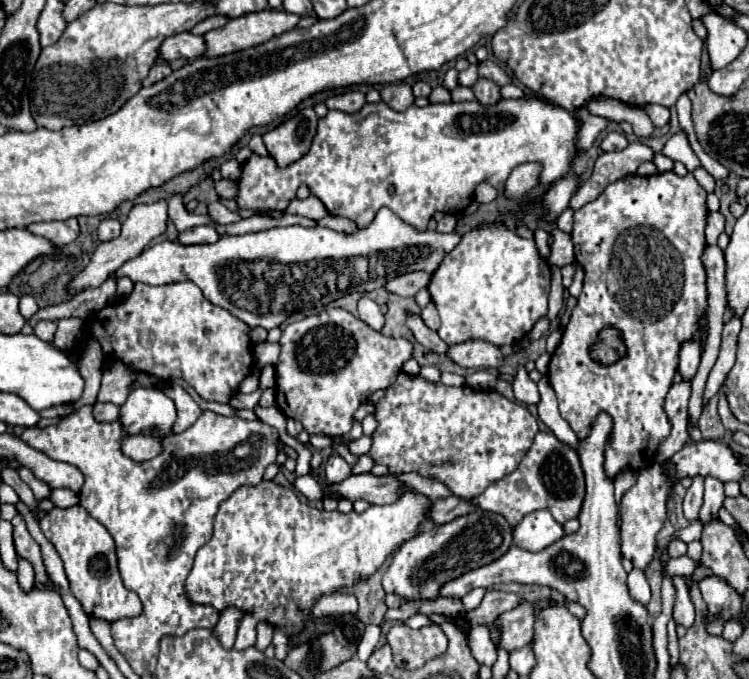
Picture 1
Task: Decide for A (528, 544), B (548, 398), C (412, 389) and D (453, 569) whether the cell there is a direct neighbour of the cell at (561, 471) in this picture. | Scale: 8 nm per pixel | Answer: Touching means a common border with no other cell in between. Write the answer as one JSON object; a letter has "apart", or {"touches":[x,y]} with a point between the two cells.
{"A":{"touches":[540,509]},"B":{"touches":[562,441]},"C":{"touches":[508,473]},"D":{"touches":[496,513]}}

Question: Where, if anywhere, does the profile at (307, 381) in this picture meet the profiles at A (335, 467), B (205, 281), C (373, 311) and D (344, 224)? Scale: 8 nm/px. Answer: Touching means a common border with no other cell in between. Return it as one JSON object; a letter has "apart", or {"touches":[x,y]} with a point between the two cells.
{"A":"apart","B":{"touches":[322,309]},"C":{"touches":[367,324]},"D":"apart"}

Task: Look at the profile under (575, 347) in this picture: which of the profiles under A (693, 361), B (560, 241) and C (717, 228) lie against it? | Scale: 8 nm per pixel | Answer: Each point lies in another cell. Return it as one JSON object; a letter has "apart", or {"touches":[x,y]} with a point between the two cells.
{"A":{"touches":[680,349]},"B":{"touches":[572,247]},"C":{"touches":[705,228]}}

